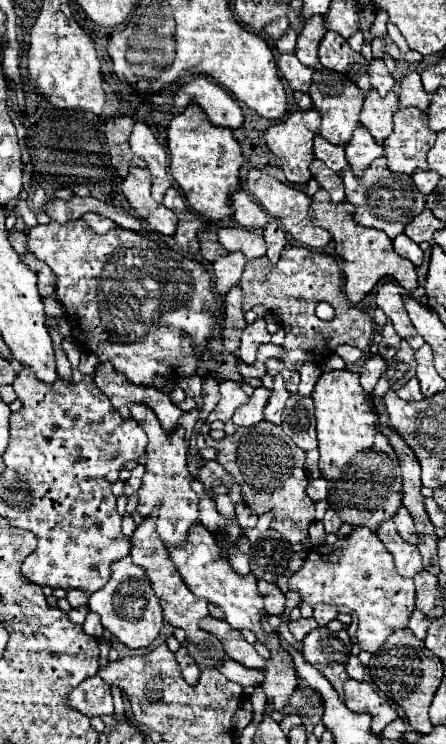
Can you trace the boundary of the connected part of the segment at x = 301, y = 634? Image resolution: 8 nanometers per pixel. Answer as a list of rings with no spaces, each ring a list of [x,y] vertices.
[[[300,617],[298,621],[288,621],[288,627],[290,627],[290,633],[294,635],[294,639],[296,641],[302,641],[312,629],[316,629],[318,625],[316,625],[316,621],[310,617],[310,619],[304,619],[304,617]]]

